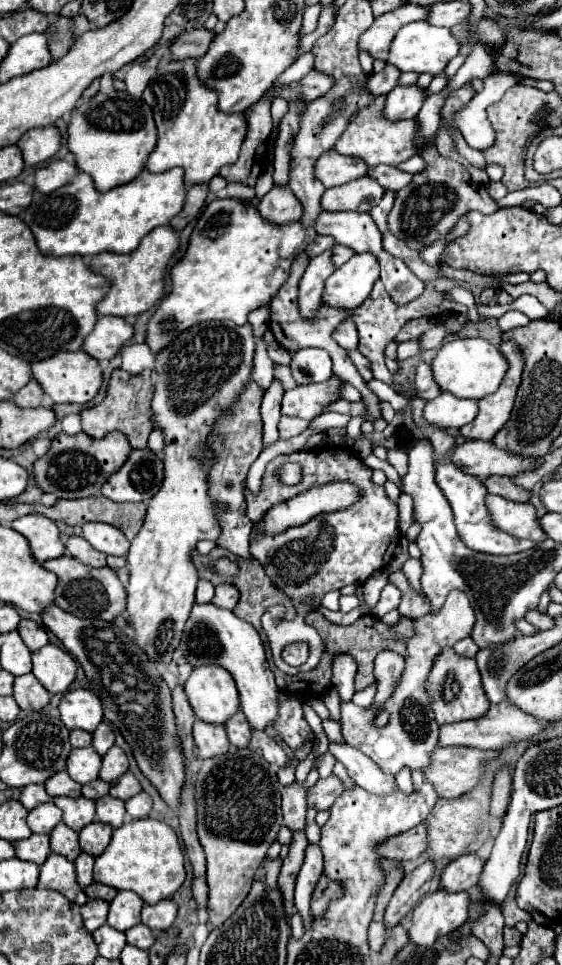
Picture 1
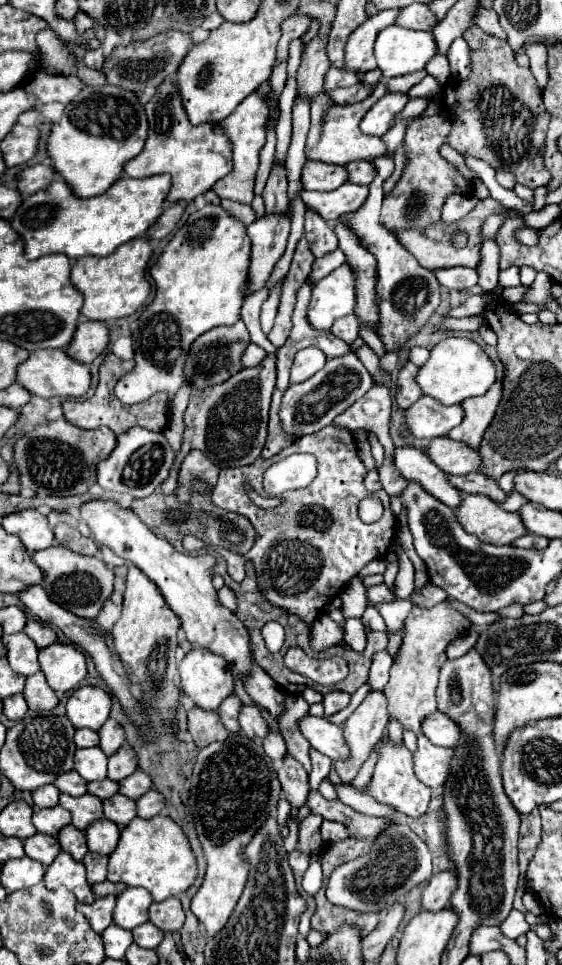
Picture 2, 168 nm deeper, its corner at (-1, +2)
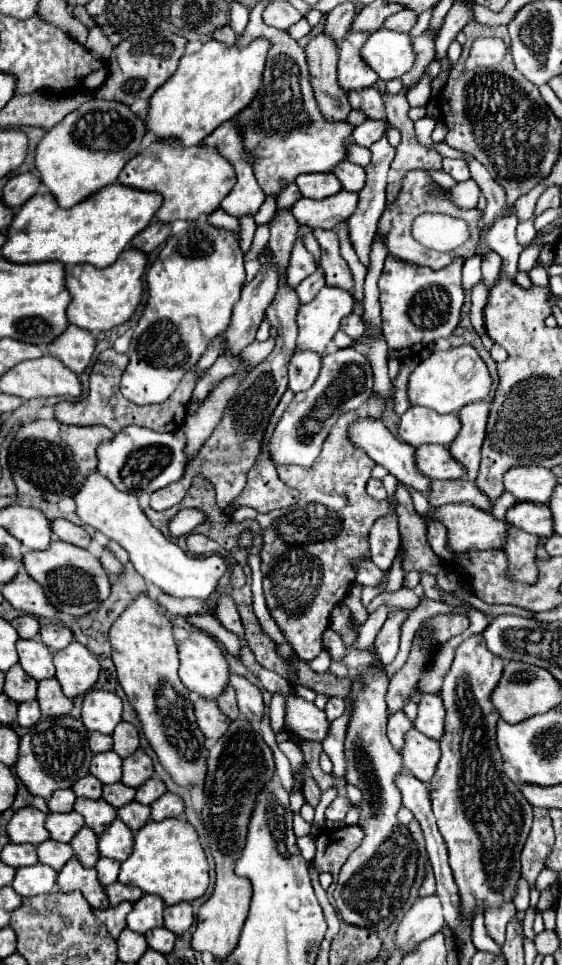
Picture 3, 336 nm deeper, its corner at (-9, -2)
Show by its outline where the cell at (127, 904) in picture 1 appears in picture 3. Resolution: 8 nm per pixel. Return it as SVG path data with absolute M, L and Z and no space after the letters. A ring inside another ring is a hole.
M143 894L135 904L131 914L127 916L127 928L137 934L145 934L151 928L163 926L163 900L155 894Z

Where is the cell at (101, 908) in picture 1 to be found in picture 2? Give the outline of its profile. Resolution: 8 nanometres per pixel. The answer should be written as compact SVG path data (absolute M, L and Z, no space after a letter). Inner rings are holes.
M115 896L97 898L93 904L79 904L79 912L89 920L91 928L101 934L109 924L113 924L113 908L115 908Z

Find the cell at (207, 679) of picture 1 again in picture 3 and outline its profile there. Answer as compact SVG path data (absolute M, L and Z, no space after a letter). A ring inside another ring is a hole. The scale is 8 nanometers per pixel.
M191 632L187 640L179 642L179 658L181 658L181 666L179 666L181 682L191 692L199 694L201 698L217 700L225 692L225 688L229 686L231 672L229 672L229 664L225 660L225 652L205 632Z

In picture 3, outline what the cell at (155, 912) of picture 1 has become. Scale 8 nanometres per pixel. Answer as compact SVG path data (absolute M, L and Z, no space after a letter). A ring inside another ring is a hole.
M179 902L175 906L167 906L163 916L165 916L165 926L171 932L175 932L177 936L185 934L193 924L193 910L191 910L189 902Z

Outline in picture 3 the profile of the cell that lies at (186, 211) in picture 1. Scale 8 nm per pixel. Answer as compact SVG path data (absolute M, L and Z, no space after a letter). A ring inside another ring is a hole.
M151 222L139 236L135 236L135 240L131 240L131 246L149 254L157 246L161 246L169 236L171 236L171 224Z

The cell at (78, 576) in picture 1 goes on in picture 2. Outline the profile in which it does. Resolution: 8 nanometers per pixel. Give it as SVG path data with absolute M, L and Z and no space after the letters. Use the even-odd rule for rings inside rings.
M51 546L45 550L39 550L33 554L33 562L41 568L43 572L43 586L49 598L59 604L61 608L73 612L75 616L81 618L95 618L97 612L103 608L103 602L111 596L113 592L113 572L105 566L103 560L97 556L81 556L71 552L65 546Z

